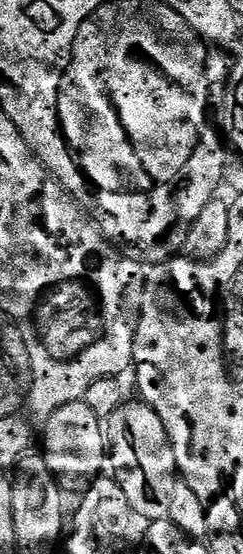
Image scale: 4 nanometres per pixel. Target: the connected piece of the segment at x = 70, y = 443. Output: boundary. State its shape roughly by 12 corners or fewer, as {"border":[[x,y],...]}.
{"border":[[84,401],[48,417],[40,436],[67,492],[108,463],[103,420]]}

